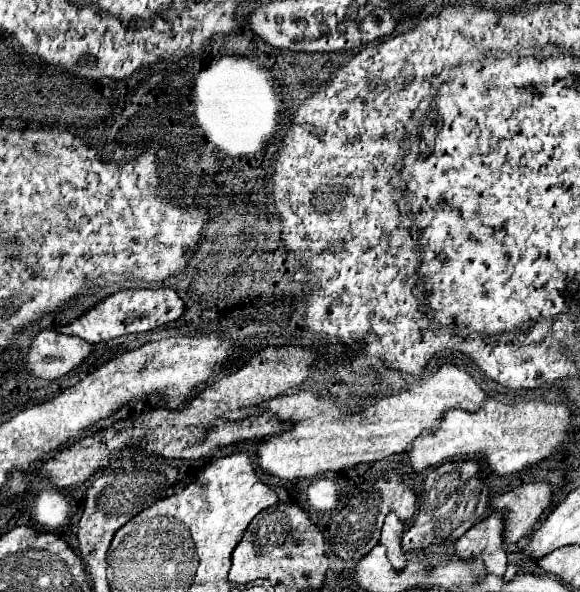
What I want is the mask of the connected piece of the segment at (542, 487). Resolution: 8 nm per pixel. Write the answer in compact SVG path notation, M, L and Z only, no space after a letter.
M544 481L520 485L496 499L492 499L490 509L508 509L506 521L506 543L514 545L526 535L532 535L534 525L540 515L550 507L554 497L552 485Z

